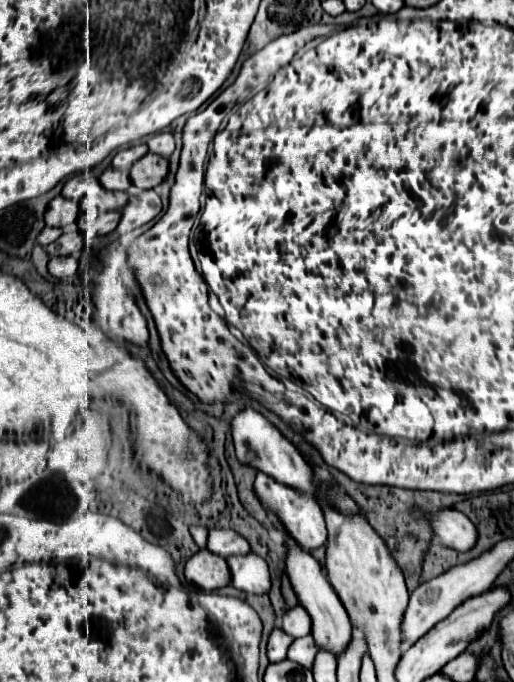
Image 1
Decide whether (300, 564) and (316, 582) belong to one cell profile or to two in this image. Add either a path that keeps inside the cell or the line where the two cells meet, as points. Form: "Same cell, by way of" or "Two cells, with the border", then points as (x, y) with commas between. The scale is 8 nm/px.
Same cell, by way of (304, 577)

